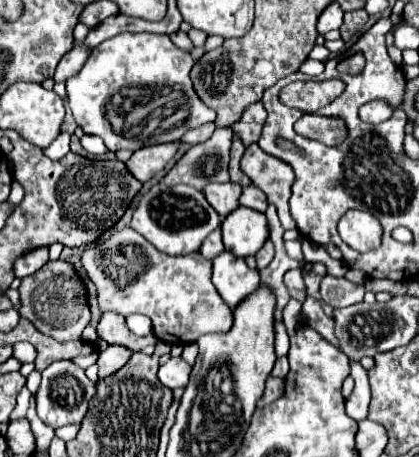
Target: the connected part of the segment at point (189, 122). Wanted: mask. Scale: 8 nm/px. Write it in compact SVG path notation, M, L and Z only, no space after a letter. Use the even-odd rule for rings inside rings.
M119 34L101 42L79 74L67 80L69 108L85 134L101 136L111 152L119 148L139 150L143 144L163 144L179 140L187 130L215 120L215 110L207 108L195 94L189 78L193 58L179 50L163 34ZM117 90L117 96L113 94ZM119 100L133 100L133 110L123 116L125 126L119 130ZM157 130L157 136L153 136ZM121 134L121 136L117 136Z

